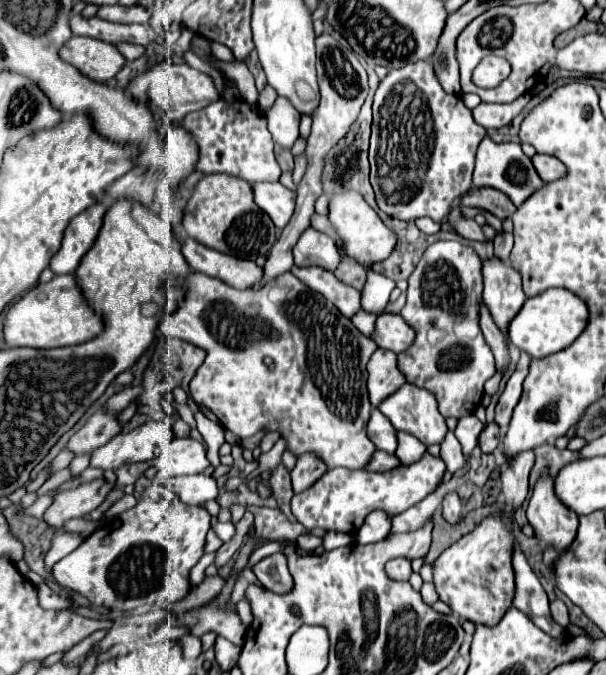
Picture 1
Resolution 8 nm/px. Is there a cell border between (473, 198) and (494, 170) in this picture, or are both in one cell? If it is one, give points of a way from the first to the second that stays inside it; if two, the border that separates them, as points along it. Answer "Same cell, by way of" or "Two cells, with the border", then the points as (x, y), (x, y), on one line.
Two cells, with the border (470, 189), (497, 189), (498, 191), (504, 193), (504, 195), (507, 195), (517, 208)

